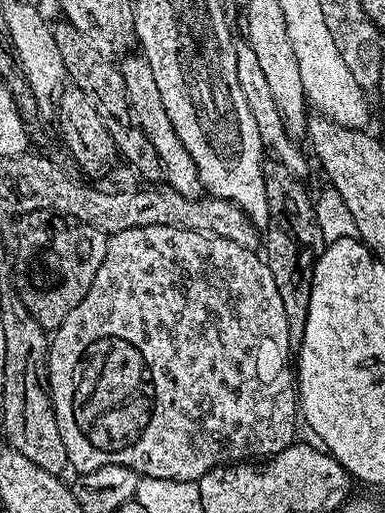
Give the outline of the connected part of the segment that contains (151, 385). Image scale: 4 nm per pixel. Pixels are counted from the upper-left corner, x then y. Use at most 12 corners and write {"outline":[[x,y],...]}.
{"outline":[[108,235],[51,335],[77,475],[199,483],[293,445],[257,251]]}

